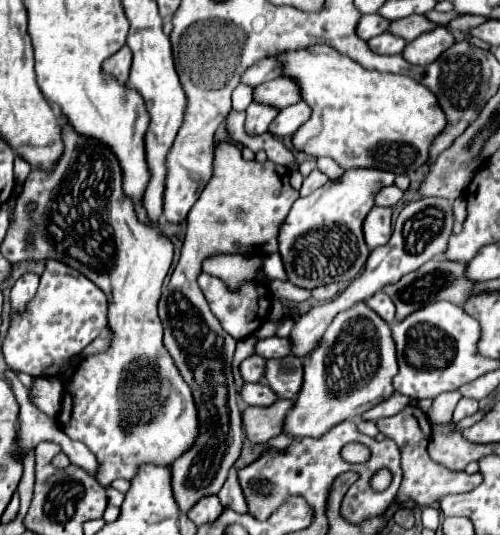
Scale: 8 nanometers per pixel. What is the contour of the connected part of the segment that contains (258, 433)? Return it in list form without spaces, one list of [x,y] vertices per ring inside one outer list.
[[[278,399],[270,407],[244,407],[242,423],[250,443],[266,443],[282,433],[282,417],[290,411],[292,401]]]

